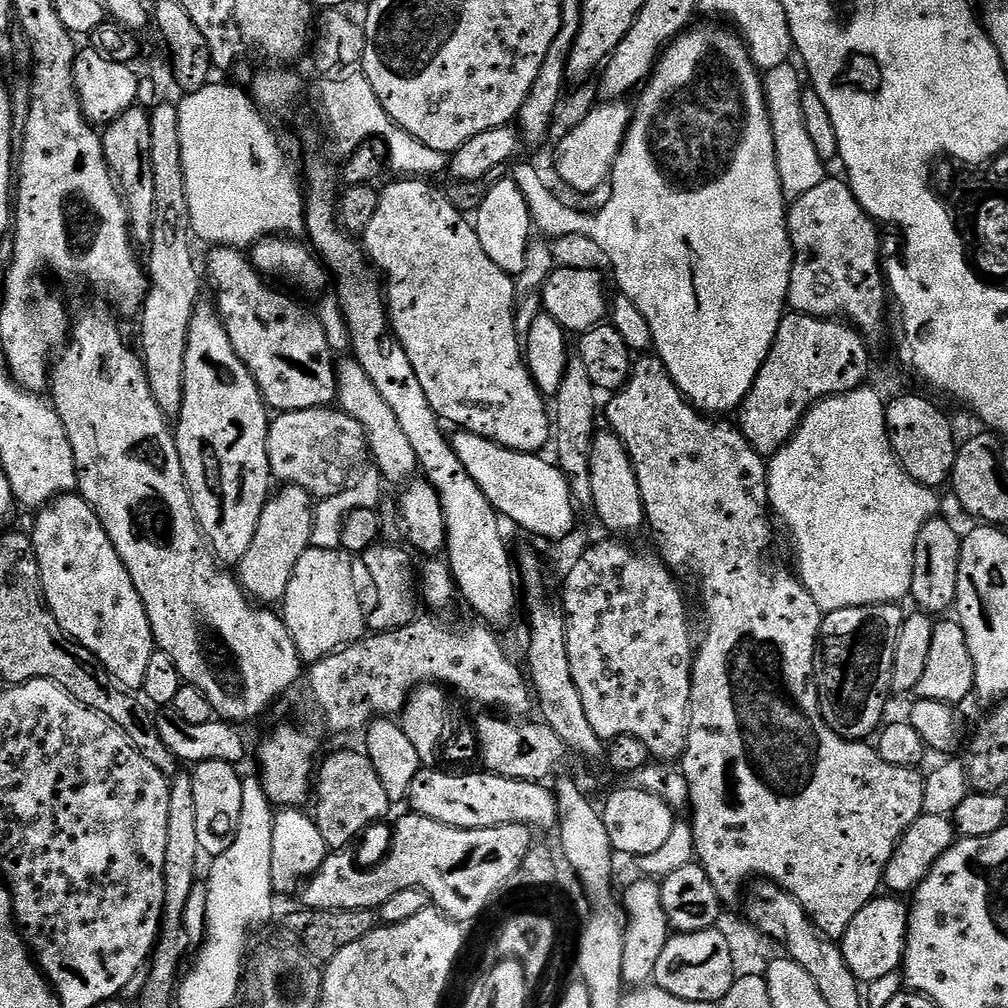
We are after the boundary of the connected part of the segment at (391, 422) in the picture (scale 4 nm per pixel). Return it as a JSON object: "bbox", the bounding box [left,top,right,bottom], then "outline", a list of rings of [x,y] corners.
{"bbox":[338,358,418,485],"outline":[[[355,358],[339,361],[338,364],[338,404],[348,415],[364,427],[364,431],[370,437],[370,452],[376,455],[376,464],[380,467],[380,472],[392,484],[403,485],[411,481],[417,475],[418,465],[414,449],[410,447],[410,442],[406,434],[398,427],[398,418],[390,411],[390,406],[386,406],[386,401],[382,399],[382,394],[378,394],[378,389],[374,382],[370,382],[370,377],[366,370]]]}

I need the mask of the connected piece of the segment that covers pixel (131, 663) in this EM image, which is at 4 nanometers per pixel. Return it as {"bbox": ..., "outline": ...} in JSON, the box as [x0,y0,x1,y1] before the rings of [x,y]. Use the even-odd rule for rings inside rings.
{"bbox":[30,494,158,690],"outline":[[[79,494],[57,495],[55,499],[49,501],[45,506],[35,513],[36,525],[30,529],[32,537],[32,545],[36,551],[36,565],[40,571],[40,591],[44,597],[45,605],[52,617],[58,622],[58,626],[69,636],[71,640],[82,645],[86,650],[90,650],[94,654],[96,663],[100,664],[114,677],[121,688],[129,690],[143,689],[144,679],[146,678],[146,670],[150,667],[150,658],[158,651],[156,647],[156,639],[152,633],[150,626],[150,618],[144,609],[142,598],[138,594],[138,590],[134,590],[134,582],[130,578],[130,574],[126,570],[126,566],[122,562],[122,558],[118,558],[118,550],[114,550],[114,546],[110,542],[110,538],[106,534],[106,530],[102,526],[102,522],[98,518],[98,514],[84,501],[84,497]]]}

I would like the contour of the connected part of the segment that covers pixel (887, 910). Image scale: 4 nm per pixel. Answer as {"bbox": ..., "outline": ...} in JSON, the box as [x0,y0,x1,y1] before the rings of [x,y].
{"bbox":[838,894,909,986],"outline":[[[880,894],[876,899],[866,902],[850,926],[846,926],[838,943],[842,950],[842,958],[846,958],[846,966],[850,966],[850,974],[867,986],[892,973],[899,973],[904,963],[904,951],[908,945],[908,910],[909,905],[903,899],[892,894]]]}

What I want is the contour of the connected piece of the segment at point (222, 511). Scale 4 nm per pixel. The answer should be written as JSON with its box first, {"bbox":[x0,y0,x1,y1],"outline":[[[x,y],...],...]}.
{"bbox":[174,303,274,566],"outline":[[[211,303],[197,304],[186,342],[184,401],[174,424],[174,435],[196,521],[200,523],[200,530],[204,533],[209,548],[224,566],[239,565],[246,550],[250,550],[250,542],[254,542],[254,530],[258,530],[258,518],[262,518],[264,504],[274,488],[268,457],[269,423],[270,409],[264,403],[264,395],[258,390],[242,358],[238,358],[226,334],[224,323],[220,320],[220,313]]]}

